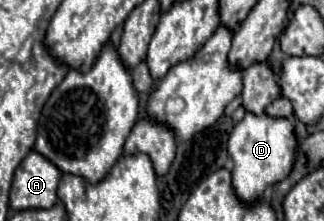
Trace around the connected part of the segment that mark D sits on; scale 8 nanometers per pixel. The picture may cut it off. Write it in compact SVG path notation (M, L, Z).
M251 111L245 113L245 117L233 127L229 135L229 155L233 157L233 187L235 193L245 203L255 203L263 197L263 191L267 185L273 185L281 179L285 179L293 167L295 159L295 133L293 123L285 117L271 117L267 113L255 115Z

